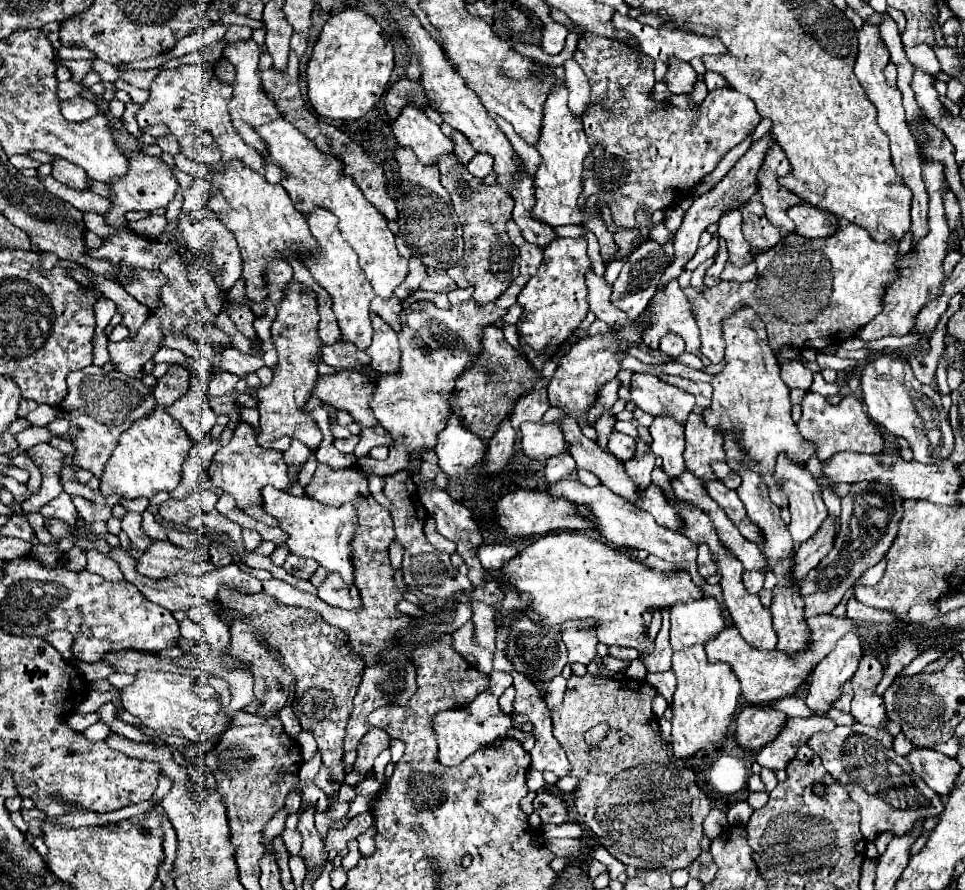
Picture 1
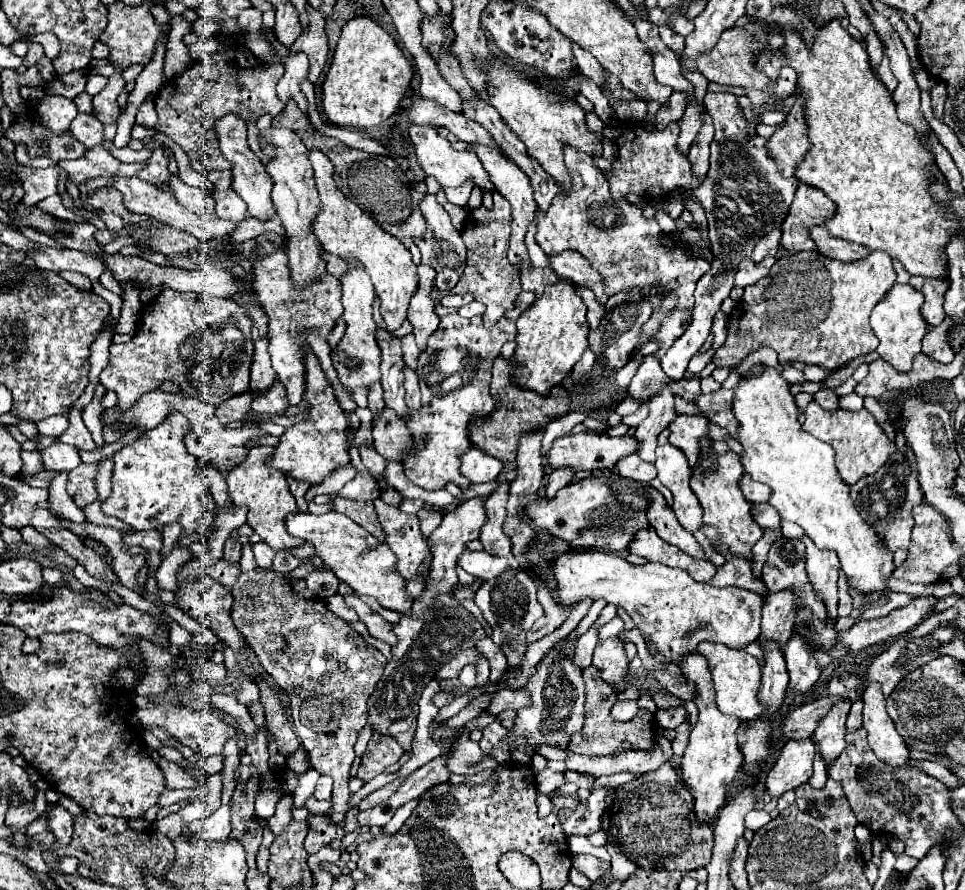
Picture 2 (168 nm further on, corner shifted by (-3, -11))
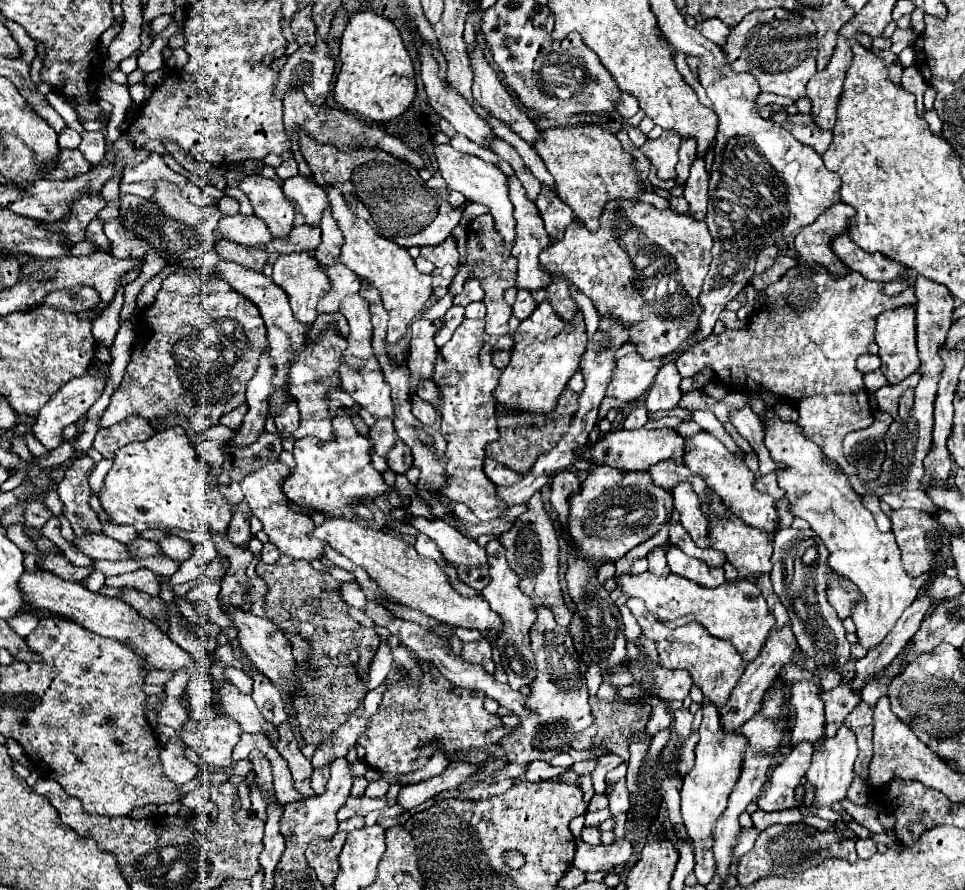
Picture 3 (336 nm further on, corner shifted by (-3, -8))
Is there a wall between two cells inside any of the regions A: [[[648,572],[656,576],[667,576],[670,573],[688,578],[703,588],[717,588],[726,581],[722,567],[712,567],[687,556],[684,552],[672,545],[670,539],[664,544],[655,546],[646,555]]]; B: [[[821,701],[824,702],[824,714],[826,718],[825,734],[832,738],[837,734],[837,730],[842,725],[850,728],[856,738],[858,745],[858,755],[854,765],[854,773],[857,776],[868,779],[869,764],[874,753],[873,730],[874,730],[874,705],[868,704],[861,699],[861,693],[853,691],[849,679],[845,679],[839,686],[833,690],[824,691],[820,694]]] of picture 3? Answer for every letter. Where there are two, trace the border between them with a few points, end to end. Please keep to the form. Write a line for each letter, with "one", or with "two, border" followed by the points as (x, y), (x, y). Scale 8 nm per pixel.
A: two, border (672, 545), (664, 552), (668, 568), (671, 572)
B: two, border (861, 699), (845, 717), (843, 720), (844, 724)

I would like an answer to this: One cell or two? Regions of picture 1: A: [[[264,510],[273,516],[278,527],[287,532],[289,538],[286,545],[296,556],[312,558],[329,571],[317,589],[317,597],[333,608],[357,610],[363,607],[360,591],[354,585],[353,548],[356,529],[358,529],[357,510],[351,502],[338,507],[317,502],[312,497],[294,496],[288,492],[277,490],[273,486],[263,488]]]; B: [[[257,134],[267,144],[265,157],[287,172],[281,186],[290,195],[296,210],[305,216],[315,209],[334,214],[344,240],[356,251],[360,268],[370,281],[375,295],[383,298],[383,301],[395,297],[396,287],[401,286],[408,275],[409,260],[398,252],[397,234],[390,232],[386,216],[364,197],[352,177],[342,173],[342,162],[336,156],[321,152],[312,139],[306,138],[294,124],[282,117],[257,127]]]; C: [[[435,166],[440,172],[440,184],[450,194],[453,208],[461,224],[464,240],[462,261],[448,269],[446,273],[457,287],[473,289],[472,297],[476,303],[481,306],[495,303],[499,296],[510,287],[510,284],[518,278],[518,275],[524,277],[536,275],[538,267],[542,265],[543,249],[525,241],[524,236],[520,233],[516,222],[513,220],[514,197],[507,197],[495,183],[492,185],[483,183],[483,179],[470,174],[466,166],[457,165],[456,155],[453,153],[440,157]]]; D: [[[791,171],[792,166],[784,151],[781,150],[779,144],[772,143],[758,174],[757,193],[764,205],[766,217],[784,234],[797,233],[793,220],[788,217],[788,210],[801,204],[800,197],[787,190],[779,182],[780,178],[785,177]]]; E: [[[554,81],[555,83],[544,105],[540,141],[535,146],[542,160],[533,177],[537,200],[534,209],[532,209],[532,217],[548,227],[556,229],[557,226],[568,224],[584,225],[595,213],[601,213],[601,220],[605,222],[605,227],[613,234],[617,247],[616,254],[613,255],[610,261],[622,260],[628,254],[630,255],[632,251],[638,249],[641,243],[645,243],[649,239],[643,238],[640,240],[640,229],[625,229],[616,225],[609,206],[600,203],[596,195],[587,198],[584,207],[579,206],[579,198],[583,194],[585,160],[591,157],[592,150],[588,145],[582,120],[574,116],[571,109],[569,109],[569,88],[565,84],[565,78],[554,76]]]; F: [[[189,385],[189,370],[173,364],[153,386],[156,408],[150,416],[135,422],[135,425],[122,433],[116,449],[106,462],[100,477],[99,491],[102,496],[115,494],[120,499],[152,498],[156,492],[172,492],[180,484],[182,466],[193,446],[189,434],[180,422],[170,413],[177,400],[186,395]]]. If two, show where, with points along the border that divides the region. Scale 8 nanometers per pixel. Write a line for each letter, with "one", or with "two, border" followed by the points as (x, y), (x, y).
A: two, border (329, 572), (336, 572), (347, 583), (353, 585)
B: one
C: two, border (512, 219), (505, 224), (505, 231), (517, 250), (518, 271), (520, 274)
D: one
E: one
F: one

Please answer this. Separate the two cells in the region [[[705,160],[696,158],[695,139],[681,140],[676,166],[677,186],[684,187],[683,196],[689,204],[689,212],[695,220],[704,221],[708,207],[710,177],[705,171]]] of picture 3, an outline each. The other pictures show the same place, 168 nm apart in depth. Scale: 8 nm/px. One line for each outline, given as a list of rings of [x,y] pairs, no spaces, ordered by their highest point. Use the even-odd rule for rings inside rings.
[[[695,139],[681,140],[678,151],[678,164],[676,166],[677,177],[675,182],[677,186],[685,187],[689,179],[691,165],[696,159],[696,141]]]
[[[696,158],[691,165],[689,179],[685,183],[683,196],[689,204],[689,212],[695,220],[704,221],[708,207],[708,184],[710,177],[705,171],[705,160]]]

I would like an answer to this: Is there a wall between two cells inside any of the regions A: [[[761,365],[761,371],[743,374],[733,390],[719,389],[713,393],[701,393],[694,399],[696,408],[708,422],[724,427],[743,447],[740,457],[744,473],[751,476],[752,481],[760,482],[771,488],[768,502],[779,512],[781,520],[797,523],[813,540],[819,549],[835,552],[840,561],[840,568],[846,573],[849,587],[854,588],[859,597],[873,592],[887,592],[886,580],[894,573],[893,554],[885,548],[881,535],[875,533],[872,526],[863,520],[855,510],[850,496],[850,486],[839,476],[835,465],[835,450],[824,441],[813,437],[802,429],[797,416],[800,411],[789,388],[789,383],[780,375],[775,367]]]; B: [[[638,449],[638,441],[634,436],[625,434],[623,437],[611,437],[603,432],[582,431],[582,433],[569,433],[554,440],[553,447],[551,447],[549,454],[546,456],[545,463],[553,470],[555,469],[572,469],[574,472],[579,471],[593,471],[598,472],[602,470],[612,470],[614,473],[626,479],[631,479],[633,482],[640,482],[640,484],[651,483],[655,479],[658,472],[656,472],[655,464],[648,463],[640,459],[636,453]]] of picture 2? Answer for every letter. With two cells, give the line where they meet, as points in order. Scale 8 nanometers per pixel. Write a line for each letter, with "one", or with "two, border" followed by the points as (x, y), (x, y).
A: two, border (733, 390), (730, 405), (734, 418), (738, 423), (735, 431), (736, 437)
B: two, border (633, 452), (625, 455), (613, 467), (614, 470)

